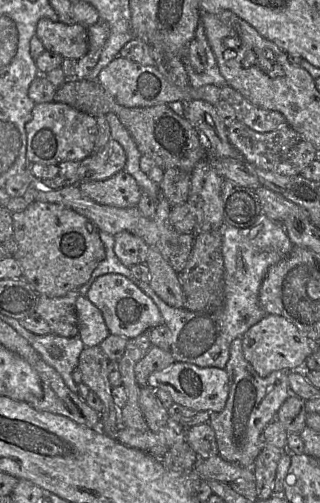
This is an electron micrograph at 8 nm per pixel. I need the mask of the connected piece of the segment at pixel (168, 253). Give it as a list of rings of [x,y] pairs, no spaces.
[[[69,182],[59,189],[38,189],[35,201],[57,203],[71,208],[95,223],[99,231],[109,233],[113,236],[122,231],[128,231],[141,237],[149,247],[156,248],[177,273],[180,273],[184,269],[193,249],[195,235],[192,233],[179,233],[174,229],[170,221],[172,206],[164,196],[159,197],[156,213],[153,218],[145,217],[137,206],[119,208],[97,203],[84,195],[81,192],[79,184],[73,182]]]

